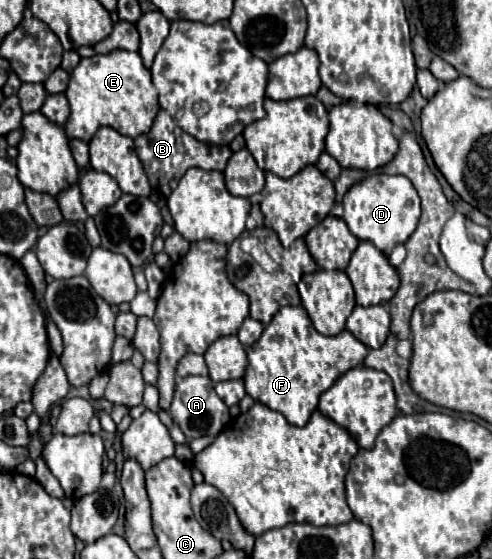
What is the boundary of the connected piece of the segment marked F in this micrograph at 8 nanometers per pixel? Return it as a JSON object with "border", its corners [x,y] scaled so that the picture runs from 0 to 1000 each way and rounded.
{"border":[[[616,547],[571,551],[539,583],[530,605],[498,630],[506,644],[494,676],[502,705],[518,719],[571,737],[600,762],[620,762],[644,730],[648,708],[701,665],[734,655],[746,637],[746,623],[705,590],[685,601],[648,597]]]}

